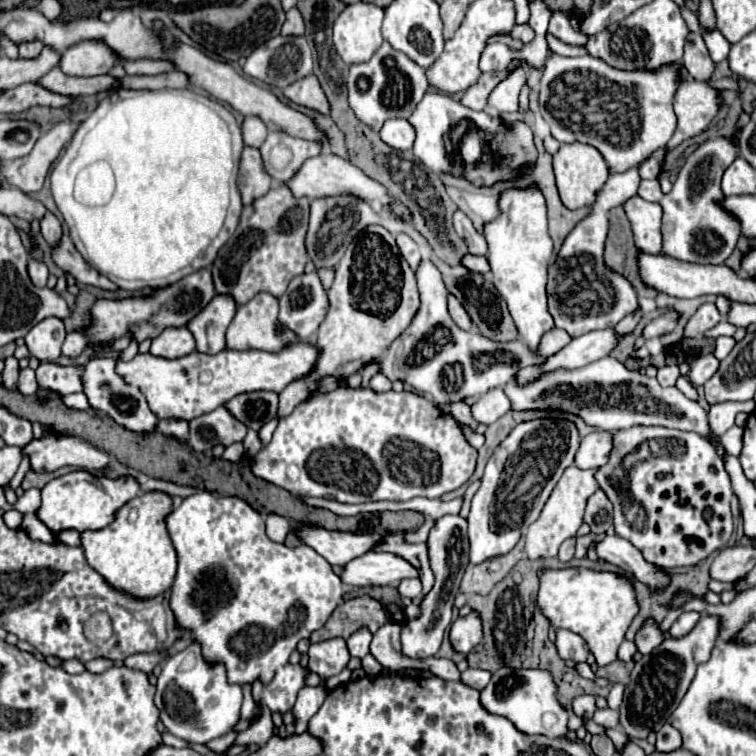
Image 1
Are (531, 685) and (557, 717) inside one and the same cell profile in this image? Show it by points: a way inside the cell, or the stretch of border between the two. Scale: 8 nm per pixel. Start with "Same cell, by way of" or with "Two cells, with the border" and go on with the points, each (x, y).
Same cell, by way of (546, 701)

